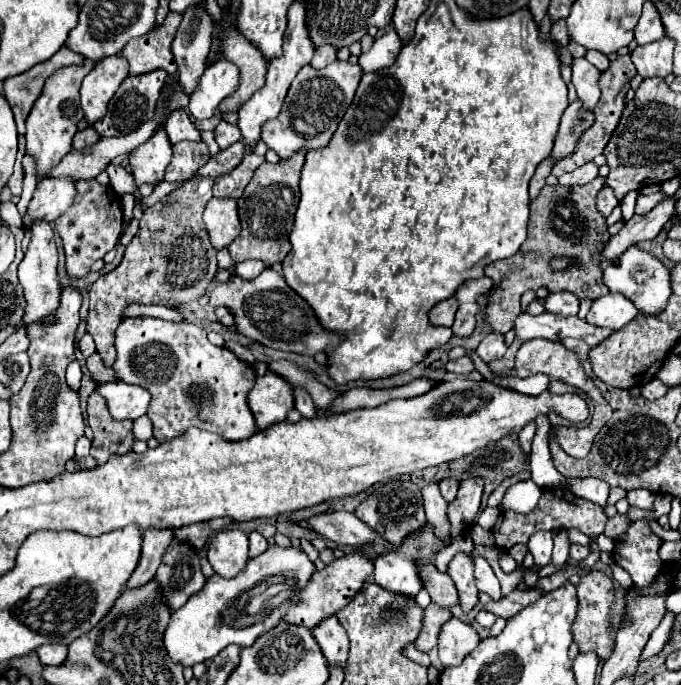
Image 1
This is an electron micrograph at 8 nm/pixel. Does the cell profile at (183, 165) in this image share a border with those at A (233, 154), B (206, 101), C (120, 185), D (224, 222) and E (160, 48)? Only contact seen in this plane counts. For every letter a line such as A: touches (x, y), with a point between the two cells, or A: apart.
A: touches (202, 165)
B: apart
C: apart
D: apart
E: apart

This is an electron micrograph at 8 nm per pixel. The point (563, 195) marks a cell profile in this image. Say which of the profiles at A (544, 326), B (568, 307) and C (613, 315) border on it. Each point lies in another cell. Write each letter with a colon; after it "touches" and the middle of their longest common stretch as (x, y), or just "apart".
A: touches (514, 321)
B: touches (566, 290)
C: touches (601, 297)

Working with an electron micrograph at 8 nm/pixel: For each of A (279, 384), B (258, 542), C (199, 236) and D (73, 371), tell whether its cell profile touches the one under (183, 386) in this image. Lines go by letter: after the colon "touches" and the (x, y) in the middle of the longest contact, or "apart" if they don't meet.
A: touches (249, 406)
B: apart
C: touches (114, 343)
D: apart

